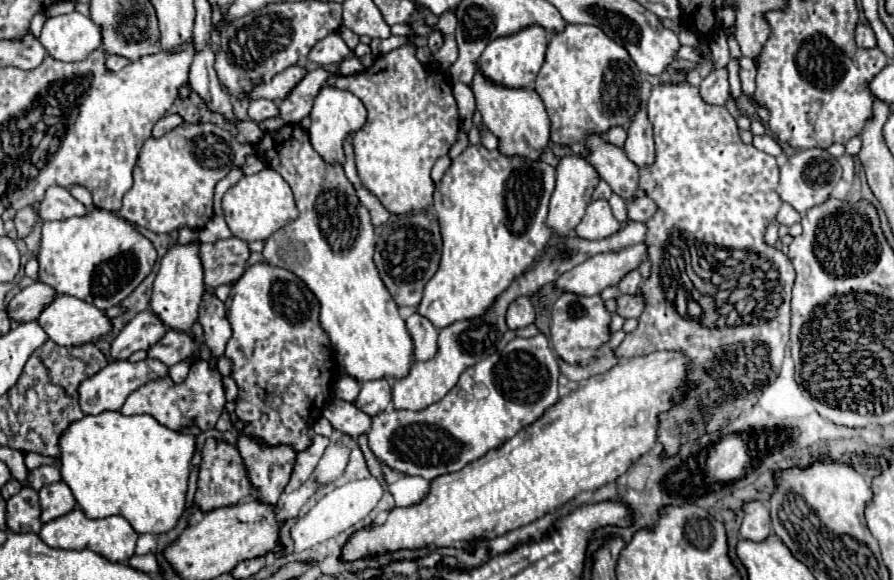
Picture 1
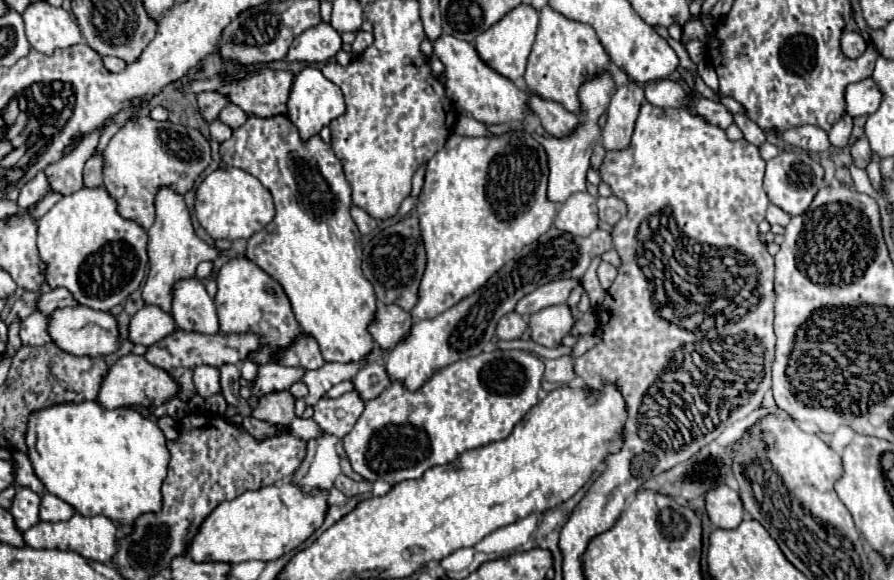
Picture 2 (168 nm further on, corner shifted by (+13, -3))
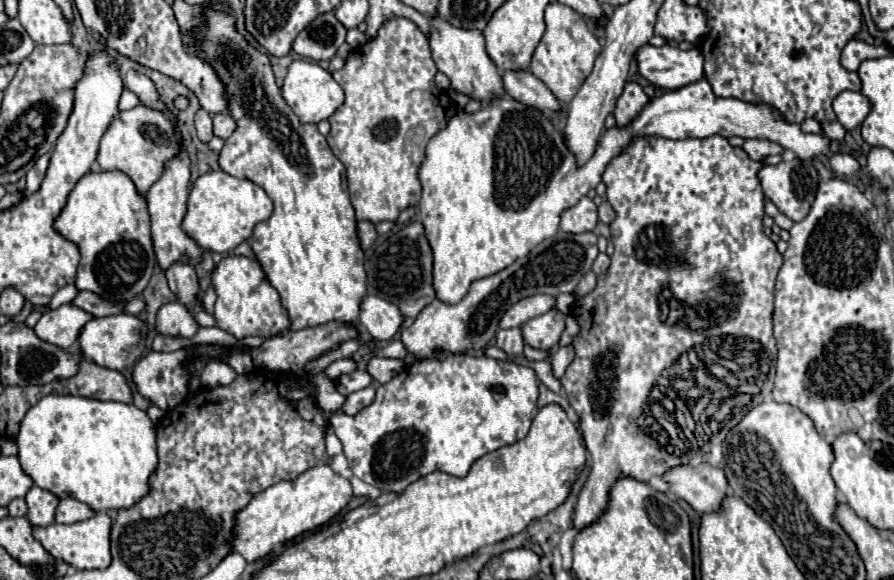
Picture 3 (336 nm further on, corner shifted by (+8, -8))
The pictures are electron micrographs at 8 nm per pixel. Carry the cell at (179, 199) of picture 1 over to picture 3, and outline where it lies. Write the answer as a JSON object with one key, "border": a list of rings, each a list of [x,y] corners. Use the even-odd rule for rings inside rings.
{"border":[[[136,106],[132,110],[114,116],[112,124],[102,136],[96,162],[104,172],[114,172],[114,170],[124,172],[134,182],[138,194],[146,196],[150,186],[162,176],[164,164],[180,156],[182,150],[184,150],[182,136],[176,134],[174,124],[162,112],[146,106]]]}

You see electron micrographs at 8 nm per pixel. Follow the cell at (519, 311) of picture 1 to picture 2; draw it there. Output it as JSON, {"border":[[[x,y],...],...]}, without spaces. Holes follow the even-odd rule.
{"border":[[[509,313],[509,315],[505,315],[505,317],[499,321],[499,325],[497,325],[497,337],[503,339],[503,341],[519,339],[525,329],[527,329],[525,317],[521,317],[521,315],[517,315],[517,313]]]}

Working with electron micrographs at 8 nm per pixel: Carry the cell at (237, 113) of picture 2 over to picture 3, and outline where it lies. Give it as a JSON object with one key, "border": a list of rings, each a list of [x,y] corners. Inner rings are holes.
{"border":[[[228,112],[214,116],[214,136],[228,138],[228,136],[232,136],[234,130],[236,130],[236,120]]]}

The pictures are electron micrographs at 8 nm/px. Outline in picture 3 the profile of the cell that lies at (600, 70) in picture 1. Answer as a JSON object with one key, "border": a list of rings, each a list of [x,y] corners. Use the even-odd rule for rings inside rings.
{"border":[[[560,2],[548,4],[544,20],[546,20],[546,32],[532,56],[530,72],[536,78],[540,78],[562,104],[570,104],[570,100],[576,96],[578,88],[582,86],[582,80],[586,80],[582,68],[594,66],[594,60],[602,52],[602,46],[598,38],[592,34],[586,20],[570,6],[564,6]]]}

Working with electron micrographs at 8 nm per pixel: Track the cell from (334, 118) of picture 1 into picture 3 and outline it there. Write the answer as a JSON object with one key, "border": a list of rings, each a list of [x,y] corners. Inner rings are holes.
{"border":[[[294,60],[290,64],[288,74],[282,82],[282,96],[302,124],[318,124],[328,120],[344,104],[344,90],[340,84],[330,76],[330,72],[310,60]]]}

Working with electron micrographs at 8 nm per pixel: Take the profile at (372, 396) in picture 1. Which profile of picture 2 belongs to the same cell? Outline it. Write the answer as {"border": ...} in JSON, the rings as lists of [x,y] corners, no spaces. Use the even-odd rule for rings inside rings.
{"border":[[[367,363],[359,373],[357,377],[353,379],[355,383],[355,389],[359,391],[359,395],[369,401],[369,399],[375,399],[381,391],[385,391],[389,385],[391,385],[391,379],[385,371],[383,365],[379,363]]]}

